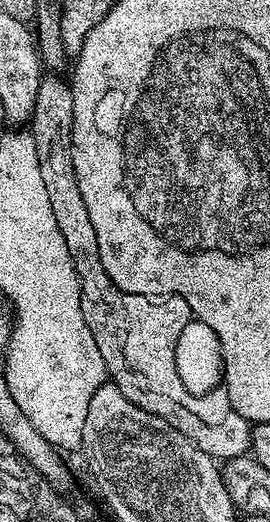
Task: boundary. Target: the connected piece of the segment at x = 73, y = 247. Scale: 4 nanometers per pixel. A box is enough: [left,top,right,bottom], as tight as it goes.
[30,76,253,460]

